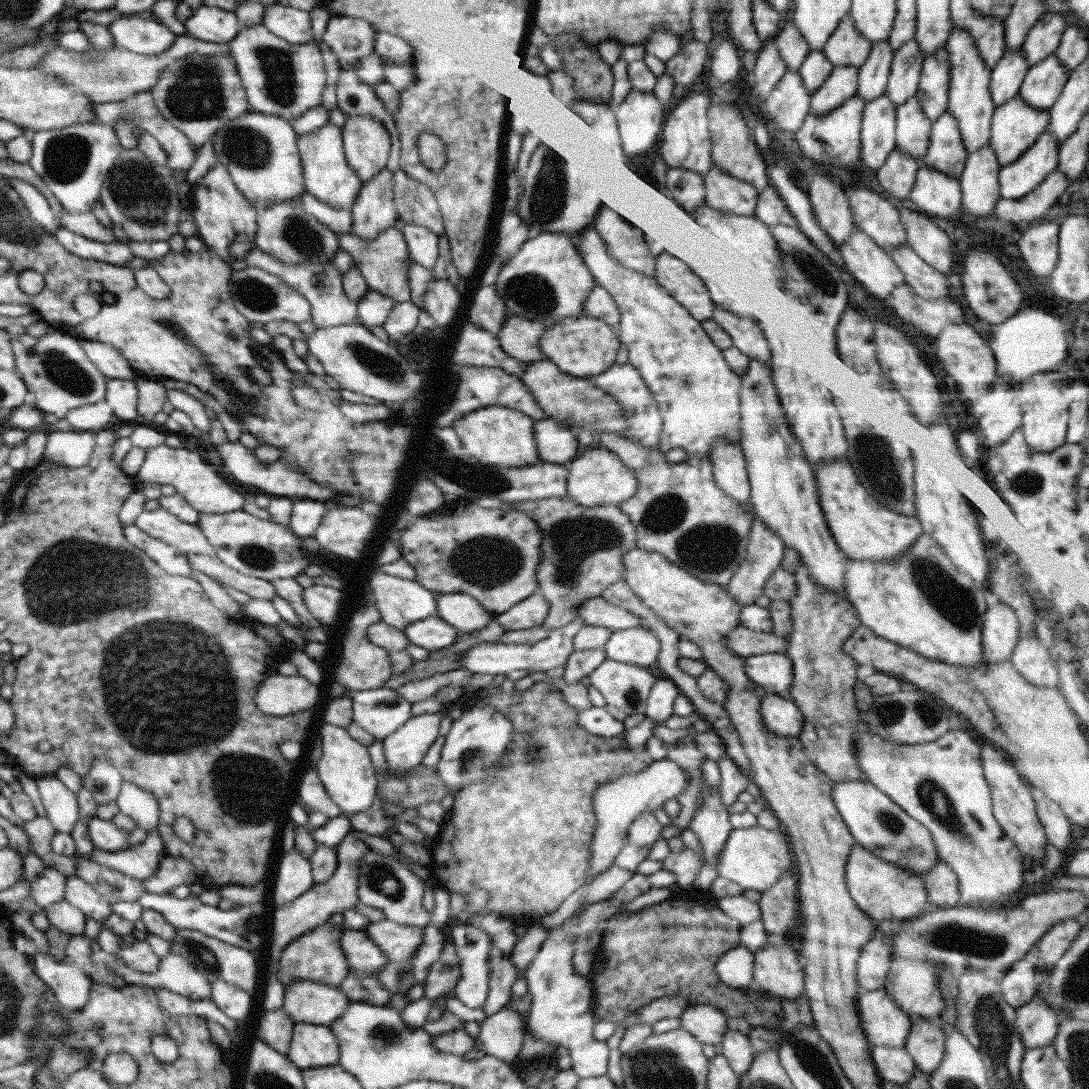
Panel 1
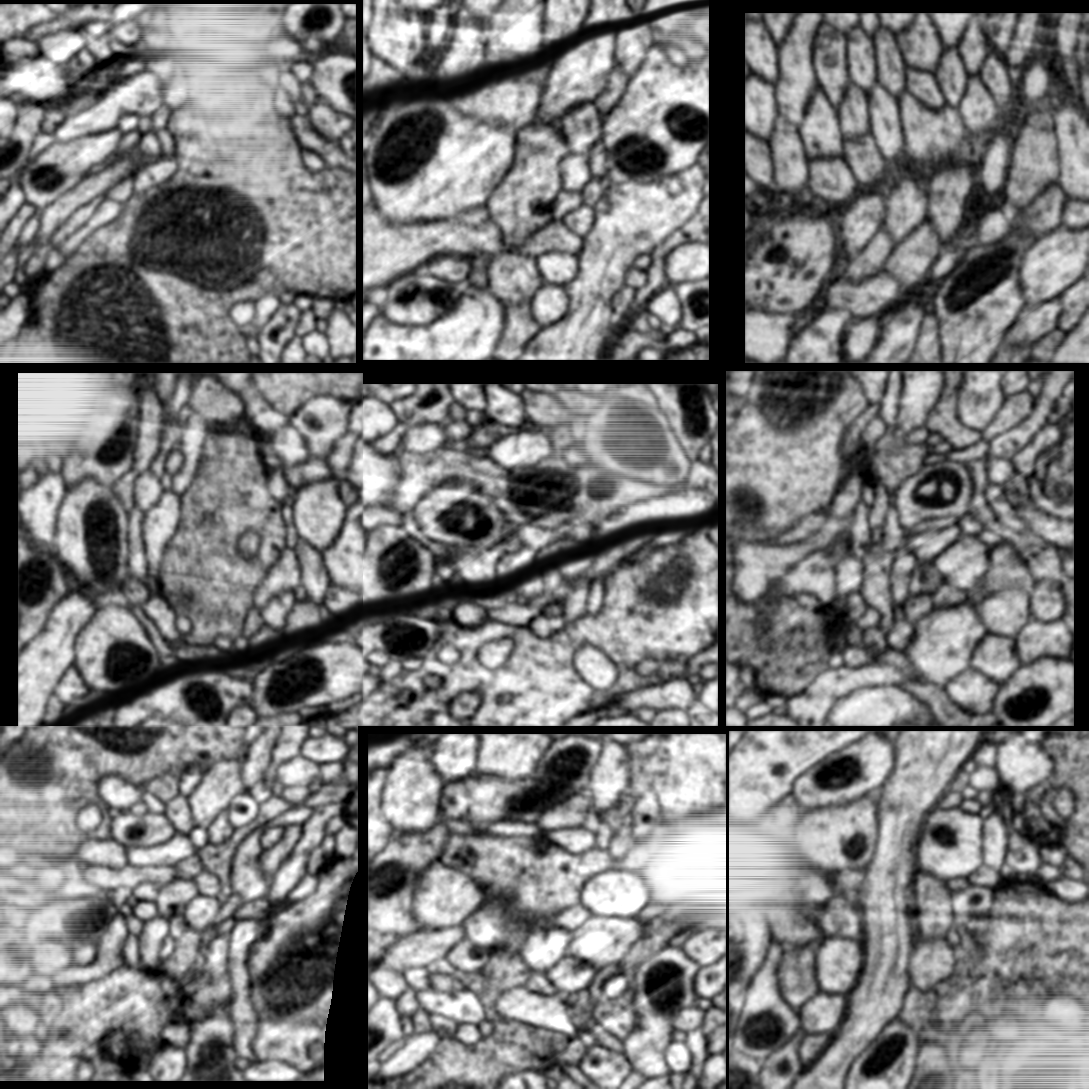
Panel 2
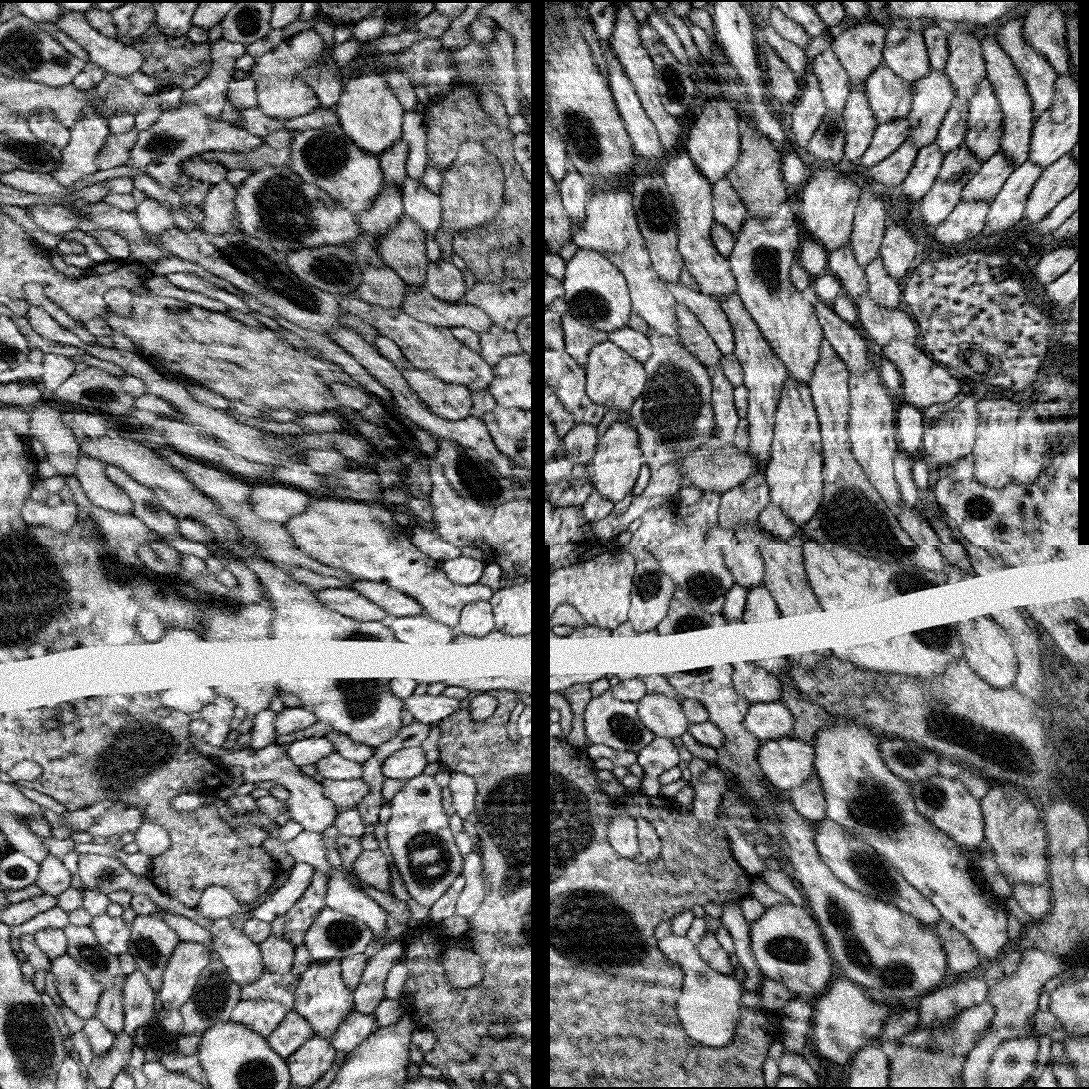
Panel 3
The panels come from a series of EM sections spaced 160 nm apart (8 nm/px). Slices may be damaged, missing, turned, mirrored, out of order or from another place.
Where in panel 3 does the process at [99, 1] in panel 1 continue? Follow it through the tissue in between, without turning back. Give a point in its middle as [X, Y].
[134, 19]

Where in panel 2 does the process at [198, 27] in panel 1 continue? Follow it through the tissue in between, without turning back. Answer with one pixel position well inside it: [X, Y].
[422, 438]

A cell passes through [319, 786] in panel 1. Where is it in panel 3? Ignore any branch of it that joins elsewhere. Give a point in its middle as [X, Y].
[309, 807]

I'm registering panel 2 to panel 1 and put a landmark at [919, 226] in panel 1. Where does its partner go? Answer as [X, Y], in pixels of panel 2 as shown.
[857, 227]

